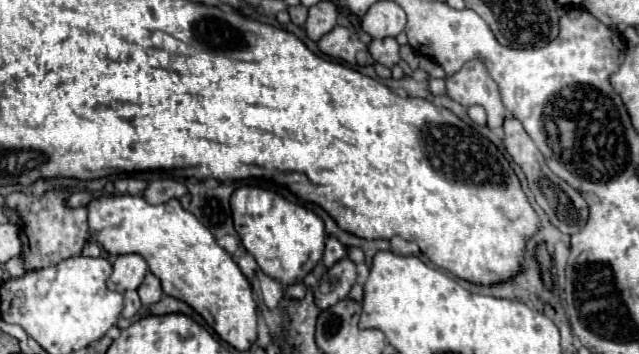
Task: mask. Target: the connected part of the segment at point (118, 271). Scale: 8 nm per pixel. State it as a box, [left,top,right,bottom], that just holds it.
[109,255,147,291]

